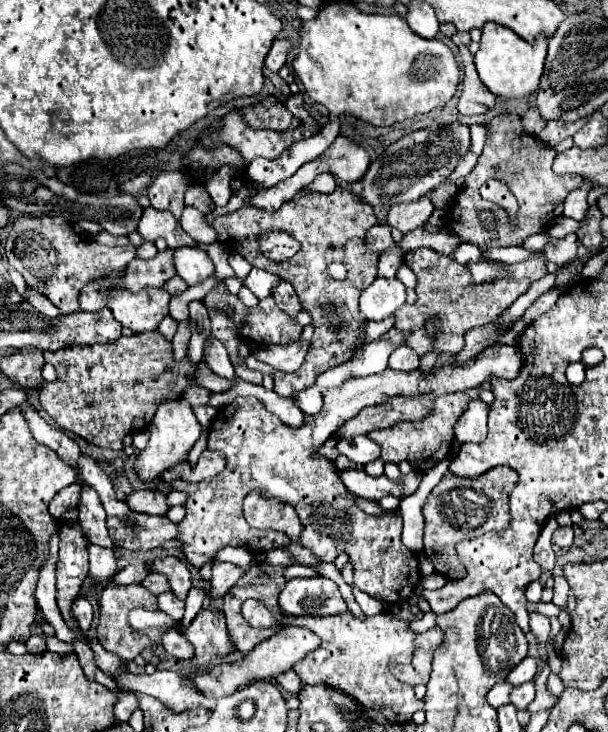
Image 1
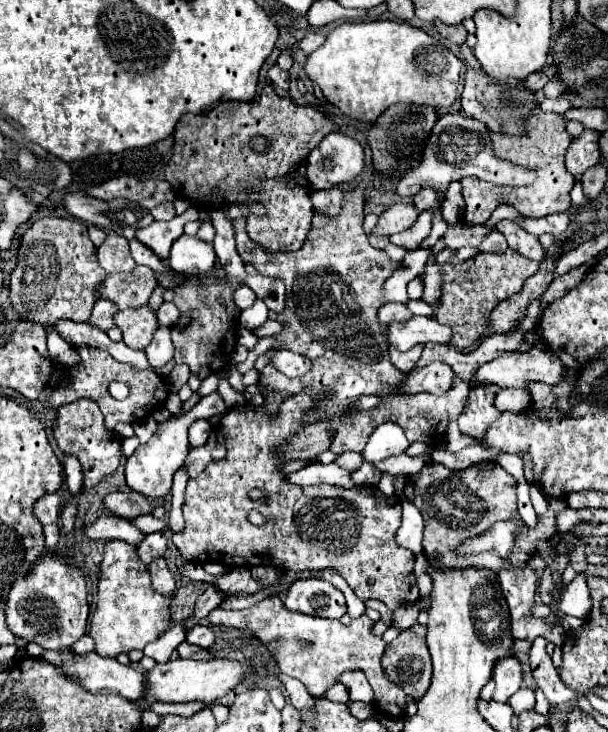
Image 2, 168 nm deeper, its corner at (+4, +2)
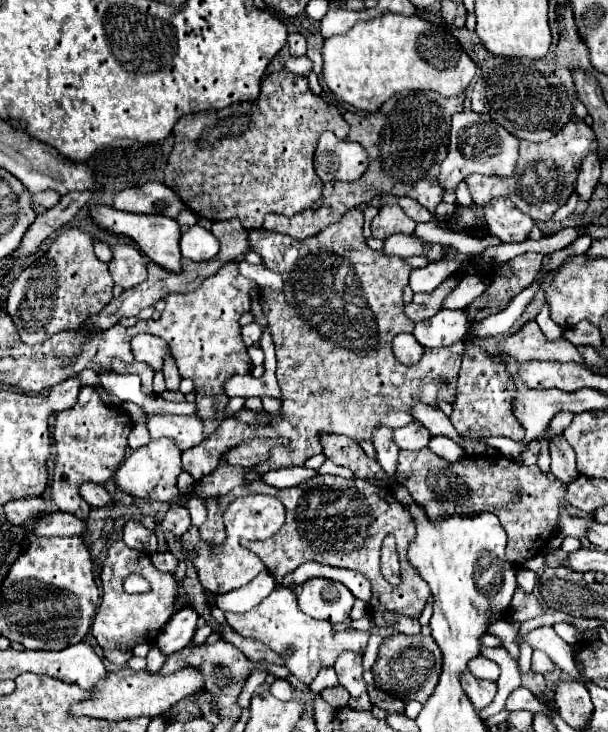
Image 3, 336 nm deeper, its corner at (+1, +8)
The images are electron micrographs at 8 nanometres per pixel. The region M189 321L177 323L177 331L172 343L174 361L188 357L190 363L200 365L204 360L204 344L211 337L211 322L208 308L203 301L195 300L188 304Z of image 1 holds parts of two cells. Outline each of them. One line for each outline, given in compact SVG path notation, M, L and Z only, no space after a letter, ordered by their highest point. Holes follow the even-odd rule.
M195 300L188 304L190 317L191 338L187 357L190 363L200 365L201 360L204 360L204 344L211 337L211 322L209 319L208 308L203 301Z
M180 322L177 323L177 331L175 332L175 336L173 340L171 341L172 343L172 348L173 348L173 354L174 354L174 361L180 362L183 357L187 356L188 353L188 344L190 342L191 338L191 330L190 330L190 322Z

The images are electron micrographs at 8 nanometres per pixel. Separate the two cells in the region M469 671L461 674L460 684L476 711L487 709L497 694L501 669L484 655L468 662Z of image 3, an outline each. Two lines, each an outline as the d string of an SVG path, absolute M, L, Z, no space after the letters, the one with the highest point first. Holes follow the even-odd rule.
M484 655L472 658L472 661L468 662L468 669L473 677L489 680L489 682L497 682L501 673L501 669L496 662L485 658Z
M470 671L461 674L460 684L476 711L487 709L497 694L497 682L475 678Z

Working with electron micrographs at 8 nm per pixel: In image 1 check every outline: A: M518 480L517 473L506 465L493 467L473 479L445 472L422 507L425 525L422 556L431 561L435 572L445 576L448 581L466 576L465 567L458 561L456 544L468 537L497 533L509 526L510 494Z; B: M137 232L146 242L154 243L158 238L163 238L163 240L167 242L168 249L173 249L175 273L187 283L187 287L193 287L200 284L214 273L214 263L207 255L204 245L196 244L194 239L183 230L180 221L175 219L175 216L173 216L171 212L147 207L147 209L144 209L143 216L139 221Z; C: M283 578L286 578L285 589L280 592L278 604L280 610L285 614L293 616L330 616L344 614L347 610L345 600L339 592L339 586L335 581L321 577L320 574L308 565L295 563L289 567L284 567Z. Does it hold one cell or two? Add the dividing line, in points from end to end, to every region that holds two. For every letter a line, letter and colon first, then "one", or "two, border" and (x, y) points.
A: one
B: two, border (204, 248), (183, 245), (173, 249)
C: two, border (319, 576), (296, 576), (286, 581)

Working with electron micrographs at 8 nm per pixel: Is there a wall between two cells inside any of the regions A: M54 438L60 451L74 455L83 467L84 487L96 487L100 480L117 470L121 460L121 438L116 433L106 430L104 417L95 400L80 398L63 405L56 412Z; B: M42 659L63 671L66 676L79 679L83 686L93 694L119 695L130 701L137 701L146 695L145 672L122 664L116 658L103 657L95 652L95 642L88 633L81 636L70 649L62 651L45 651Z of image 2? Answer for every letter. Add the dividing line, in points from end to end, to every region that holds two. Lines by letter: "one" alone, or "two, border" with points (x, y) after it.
A: one
B: two, border (69, 649), (79, 655), (85, 655), (91, 651), (94, 652)

